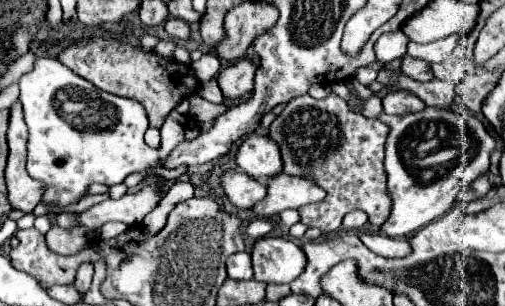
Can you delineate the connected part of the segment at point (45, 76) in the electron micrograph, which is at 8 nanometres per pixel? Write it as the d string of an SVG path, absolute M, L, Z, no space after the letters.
M38 57L34 69L22 75L20 79L20 103L24 107L24 121L28 125L28 173L32 179L42 181L46 191L42 203L66 207L80 201L92 183L116 185L122 183L134 171L156 169L158 163L166 157L166 151L150 149L144 143L144 133L148 129L148 117L144 107L134 99L124 99L110 95L90 81L82 79L58 59Z

